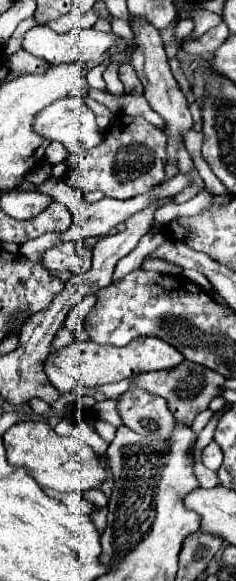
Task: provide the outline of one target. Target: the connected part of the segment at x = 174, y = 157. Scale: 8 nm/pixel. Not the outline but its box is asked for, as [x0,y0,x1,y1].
[130,17,192,183]

